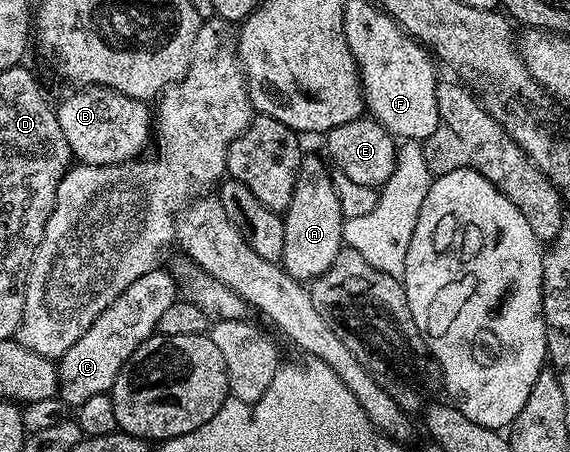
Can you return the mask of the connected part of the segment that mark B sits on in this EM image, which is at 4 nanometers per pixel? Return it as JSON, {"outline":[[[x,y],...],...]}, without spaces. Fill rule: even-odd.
{"outline":[[[88,84],[86,86],[76,87],[76,92],[71,92],[64,98],[60,104],[57,104],[55,113],[57,114],[57,122],[61,122],[61,134],[65,134],[65,142],[69,142],[69,150],[72,157],[80,164],[92,164],[93,166],[105,166],[106,164],[125,164],[128,160],[136,159],[140,155],[139,152],[143,147],[148,147],[149,141],[153,136],[153,114],[146,103],[129,98],[125,94],[121,94],[112,88],[106,88],[104,84]]]}

